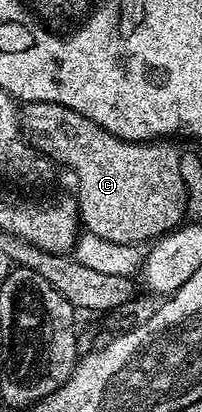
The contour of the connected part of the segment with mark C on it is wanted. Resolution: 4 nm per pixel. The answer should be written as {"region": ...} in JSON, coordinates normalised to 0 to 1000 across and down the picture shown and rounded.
{"region":[[[262,248],[134,250],[109,306],[198,333],[193,371],[282,405],[342,403],[396,430],[391,536],[421,561],[564,592],[733,592],[847,568],[916,536],[916,430],[886,415],[901,364],[866,342],[604,340],[406,272]]]}

